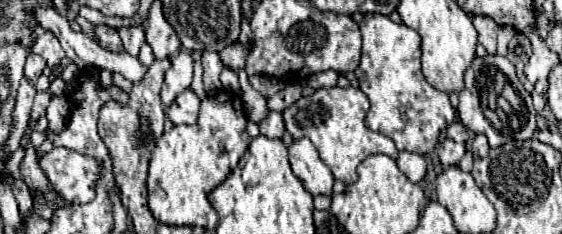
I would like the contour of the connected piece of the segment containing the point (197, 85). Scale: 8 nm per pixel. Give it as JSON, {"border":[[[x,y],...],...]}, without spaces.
{"border":[[[200,61],[194,64],[194,75],[190,89],[192,89],[201,100],[204,100],[208,96],[203,87],[203,68]]]}

